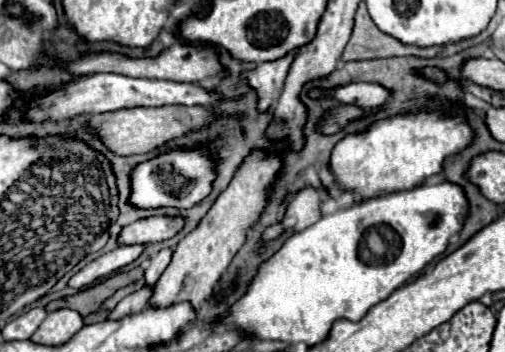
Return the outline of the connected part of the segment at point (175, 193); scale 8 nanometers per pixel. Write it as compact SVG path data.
M173 150L139 164L131 176L131 204L142 209L189 208L199 204L209 192L215 178L213 160L207 150Z

